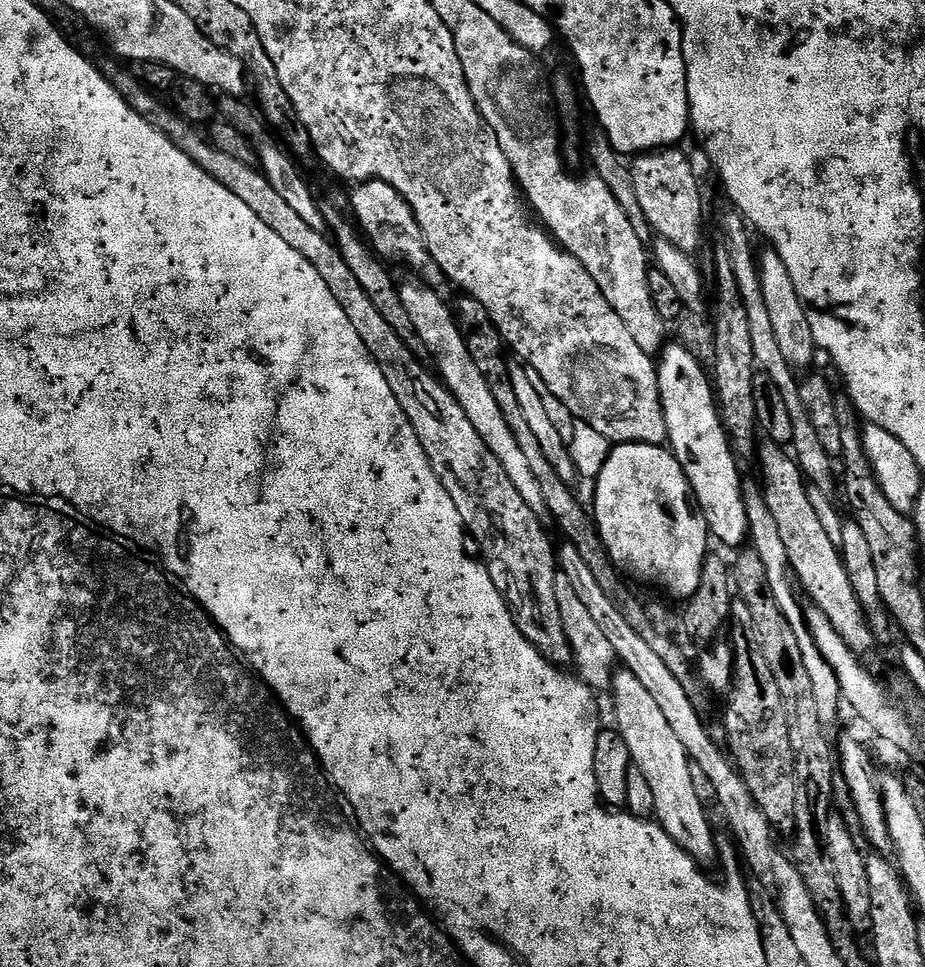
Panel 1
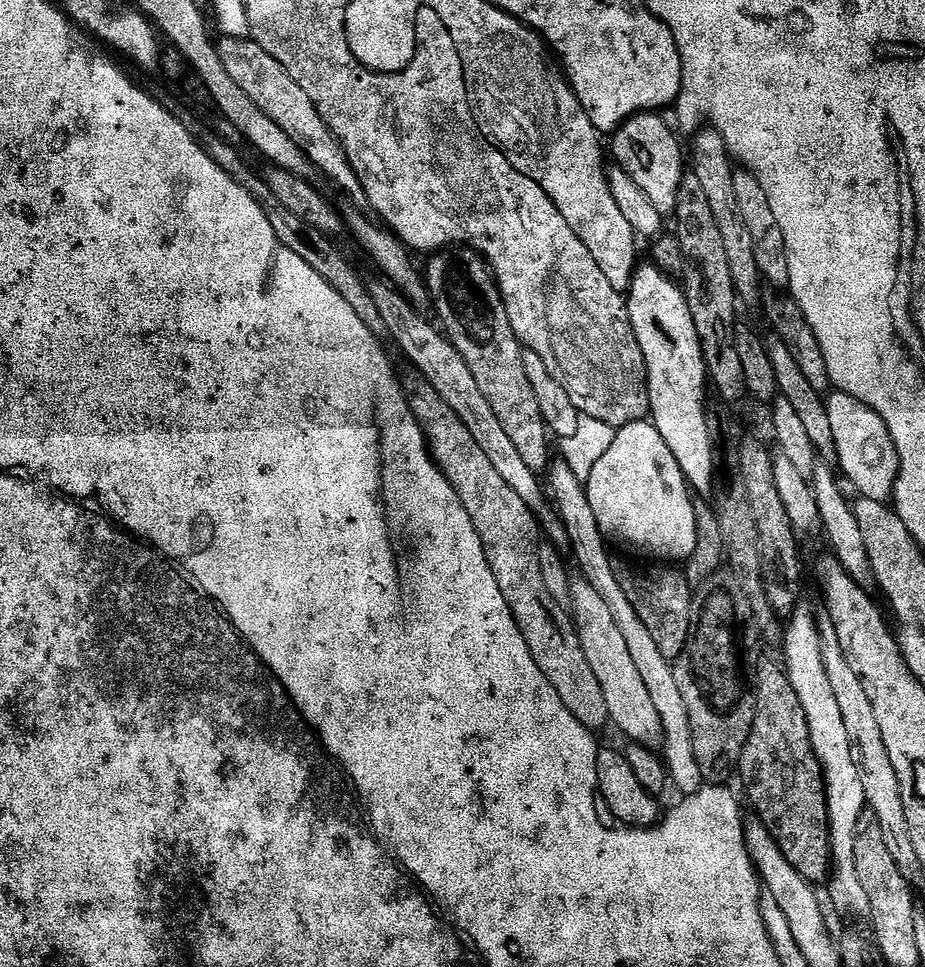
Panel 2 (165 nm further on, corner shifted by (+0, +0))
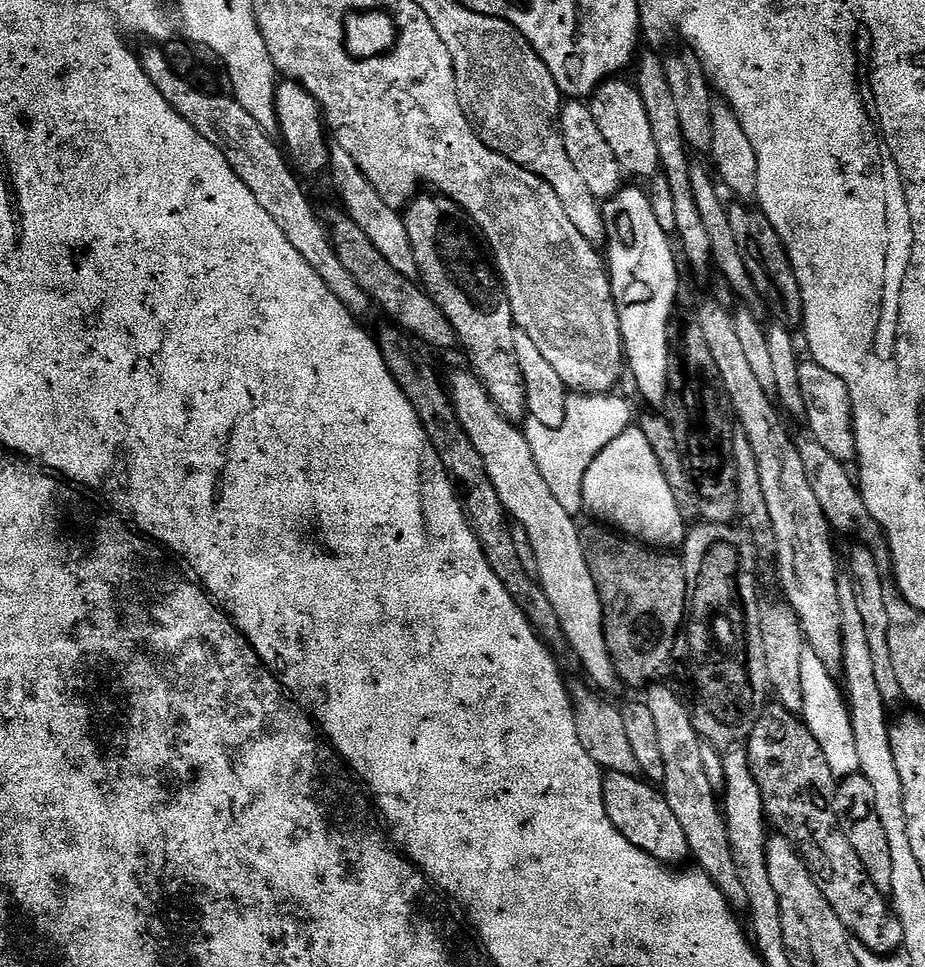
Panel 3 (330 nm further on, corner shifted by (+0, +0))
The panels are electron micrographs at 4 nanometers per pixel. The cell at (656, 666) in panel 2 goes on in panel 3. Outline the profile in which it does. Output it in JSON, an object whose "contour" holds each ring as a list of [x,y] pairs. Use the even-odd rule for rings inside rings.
{"contour":[[[668,688],[650,689],[646,703],[650,714],[654,714],[658,746],[662,746],[662,791],[666,802],[670,802],[670,810],[674,810],[682,830],[686,830],[691,859],[700,863],[697,865],[712,879],[712,883],[722,890],[733,909],[747,909],[746,889],[742,886],[742,879],[736,869],[725,813],[722,811],[718,794],[716,798],[716,792],[712,789],[712,780],[708,777],[707,766],[704,765],[704,752],[700,749],[702,737],[696,733],[689,705],[684,705]]]}

